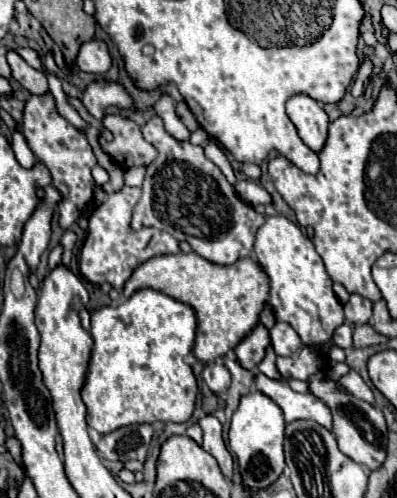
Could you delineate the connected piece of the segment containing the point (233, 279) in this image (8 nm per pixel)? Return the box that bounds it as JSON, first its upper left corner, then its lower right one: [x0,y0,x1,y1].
[122,252,268,362]

